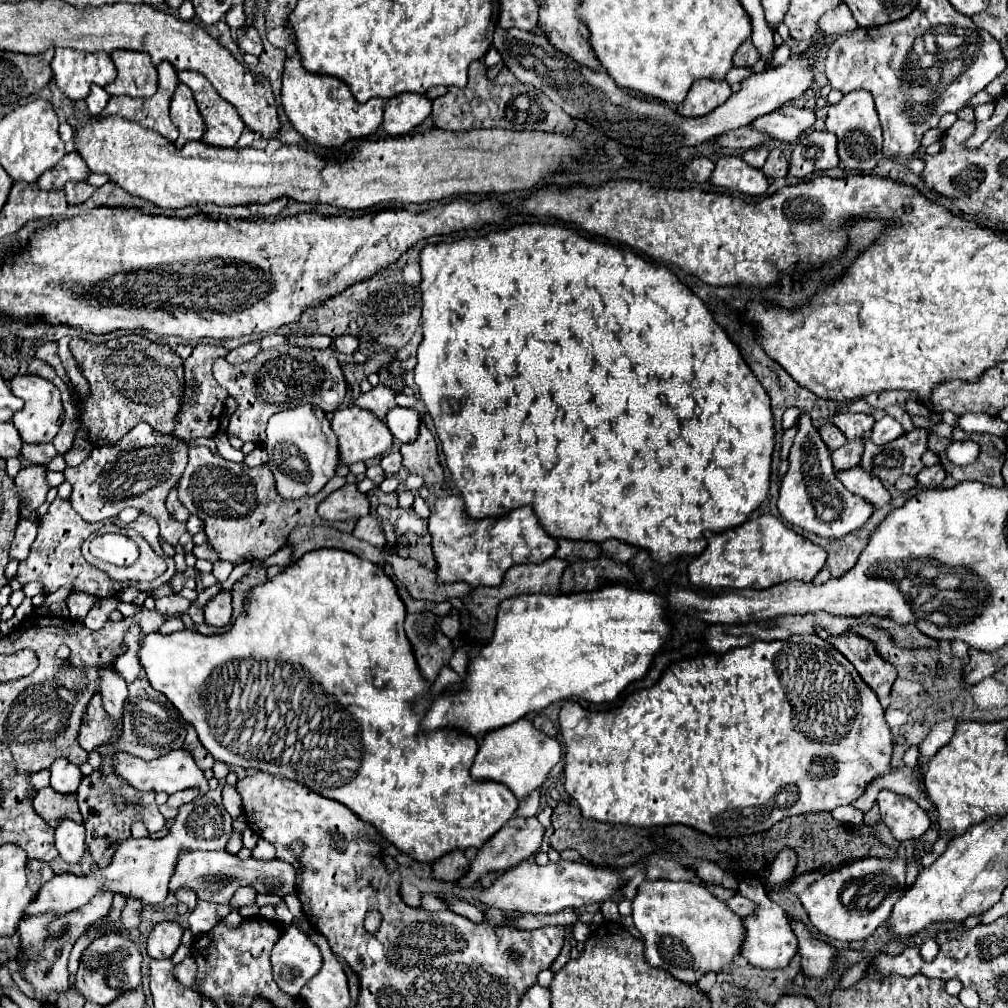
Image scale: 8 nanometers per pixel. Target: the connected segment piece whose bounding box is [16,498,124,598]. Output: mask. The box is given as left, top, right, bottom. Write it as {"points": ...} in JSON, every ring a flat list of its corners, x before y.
{"points":[[56,498,50,504,48,514,38,524,38,536,30,548,28,558,20,562,20,568,16,572,16,580,22,584,24,582,42,582,44,596,60,590,62,586,72,586,70,592,84,592,94,598,112,598,114,594,118,594,124,588,124,584,114,582,106,574,98,572,94,566,90,566,84,560,84,556,80,552,82,542,90,534,94,534,98,528,100,528,100,524,90,524,90,522,82,520,82,516,70,506,70,502]]}

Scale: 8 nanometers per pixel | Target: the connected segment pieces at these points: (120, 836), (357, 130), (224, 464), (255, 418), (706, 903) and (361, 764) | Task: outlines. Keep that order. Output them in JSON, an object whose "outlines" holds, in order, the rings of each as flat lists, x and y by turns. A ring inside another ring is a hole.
{"outlines":[[[102,754,102,766,98,770,92,770,92,774,84,776,78,786,78,806,84,816,86,826,86,848,90,850,96,866,108,866,110,858,114,856,114,850,130,838,130,826,132,822,144,822,148,830,162,830,166,820,158,810,158,804,154,800,154,792,142,794,140,790,134,790,128,782,122,782,118,774,114,774,114,754]],[[294,52,286,60,286,68,284,68,282,106,284,106,286,116,294,124,296,132,300,132,306,142,318,144,320,148,328,150,328,156,332,160,346,160,350,158,350,152,342,150,346,142,370,136,380,128,384,100,370,98,364,104,356,102,344,82,332,76,320,76,320,74,306,72,300,64,300,56]],[[196,438,190,446,196,446,196,458,188,460,194,464,184,470,178,482,178,498,192,514,202,518,208,542,218,550,220,560,228,562,238,562,242,558,264,560,286,544,286,536,292,528,328,524,316,514,316,506,346,484,346,478,334,476,318,494,286,500,276,494,274,476,268,466,248,468,244,464,228,462,220,458,212,438]],[[282,344,272,350,258,352,250,362,244,362,240,366,232,366,224,358,218,358,212,366,212,372,219,385,228,392,228,396,238,402,226,434,238,436,242,442,250,440,254,444,264,444,266,422,276,412,296,408,302,402,320,406,324,412,336,412,346,396,346,380,330,348,316,350]],[[642,882,632,900,632,918,646,946,646,962,686,984,696,984,706,972,722,972,730,966,746,936,742,918,726,902,718,900,708,888,690,882]],[[330,548,304,554,292,568,282,570,274,580,252,588,246,610,232,624,230,632,216,636,204,636,190,630,168,636,158,632,148,634,138,650,138,658,150,684,166,694,180,710,182,718,196,728,202,746,216,760,226,762,228,766,264,770,274,776,296,780,298,784,348,806,364,822,376,826,400,852,418,862,434,862,452,850,470,846,480,848,514,816,518,800,508,786,470,776,470,766,478,752,474,736,456,728,438,728,432,732,422,728,422,720,434,702,430,696,432,684,418,674,414,650,410,650,410,642,406,642,406,632,402,630,404,620,406,606,400,600,394,582,380,566,362,560,352,552],[268,660,272,666,272,696,280,702,288,702,288,710,292,694,296,694,296,700,304,698,306,710,322,710,324,720,330,720,326,732,318,728,290,746,284,740,286,736,282,736,280,724,272,732,262,732,262,716,256,716,256,710,260,708,256,696,262,694,260,676]]]}

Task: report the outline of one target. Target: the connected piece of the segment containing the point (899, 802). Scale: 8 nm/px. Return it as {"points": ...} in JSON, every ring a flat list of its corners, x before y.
{"points":[[882,790,878,794,880,814,884,824,890,828,892,836,898,842,920,838,930,828,930,816,924,808,920,808,912,798,902,794,894,794,890,790]]}

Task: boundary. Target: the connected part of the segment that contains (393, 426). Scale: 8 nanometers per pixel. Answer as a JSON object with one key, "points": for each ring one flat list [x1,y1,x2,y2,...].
{"points":[[394,406,388,416,386,416,386,426,392,432,392,436,406,444,406,442,414,442,418,436,418,426,420,426,420,412,412,410,412,408,400,408]]}

